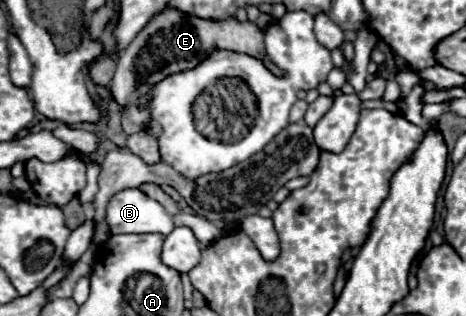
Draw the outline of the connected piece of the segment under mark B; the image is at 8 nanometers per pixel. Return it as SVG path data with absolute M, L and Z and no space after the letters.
M126 188L114 194L106 206L106 222L112 234L170 234L172 216L138 188Z

